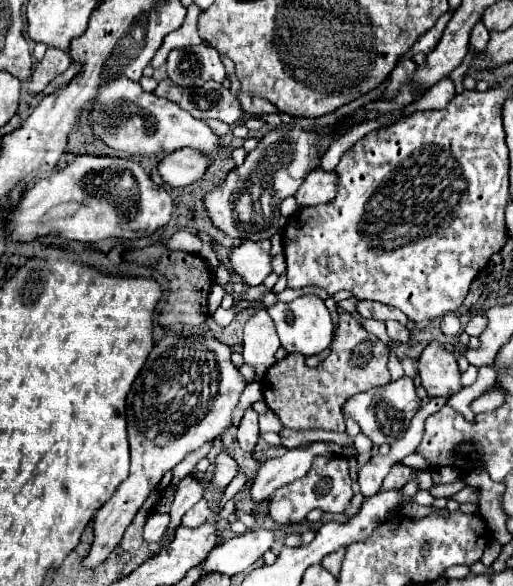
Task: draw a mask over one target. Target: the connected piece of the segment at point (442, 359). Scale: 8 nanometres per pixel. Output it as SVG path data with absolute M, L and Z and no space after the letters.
M430 341L420 353L418 375L430 397L448 397L462 389L456 357L438 341Z

